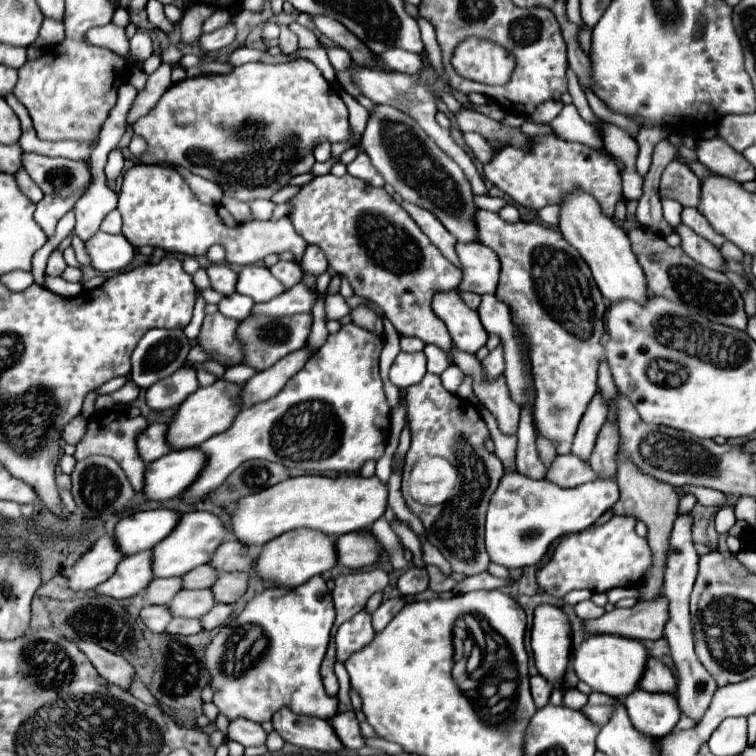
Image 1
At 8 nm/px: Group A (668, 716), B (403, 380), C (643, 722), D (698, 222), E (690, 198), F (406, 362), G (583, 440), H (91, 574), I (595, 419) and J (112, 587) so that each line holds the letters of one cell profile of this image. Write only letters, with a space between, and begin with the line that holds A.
A C
B F
D
E
G I
H
J

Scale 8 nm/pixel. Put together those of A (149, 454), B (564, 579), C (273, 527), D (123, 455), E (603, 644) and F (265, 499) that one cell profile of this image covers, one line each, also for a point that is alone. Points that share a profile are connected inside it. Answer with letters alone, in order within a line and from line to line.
A
B
C F
D
E

